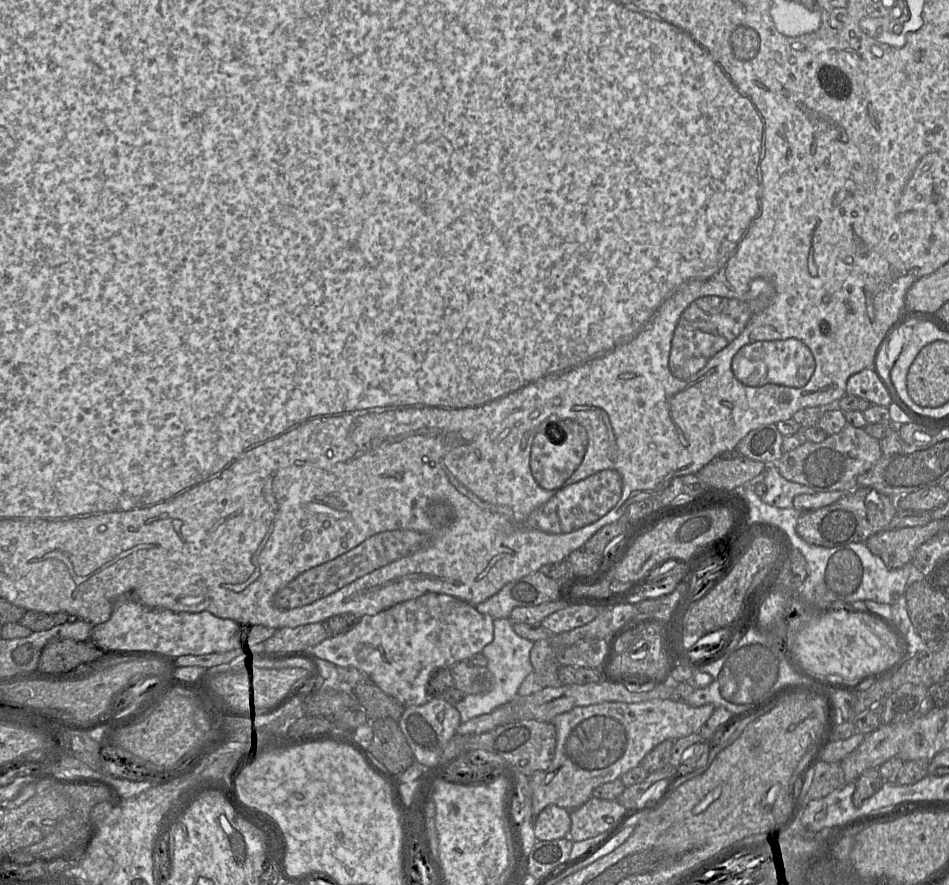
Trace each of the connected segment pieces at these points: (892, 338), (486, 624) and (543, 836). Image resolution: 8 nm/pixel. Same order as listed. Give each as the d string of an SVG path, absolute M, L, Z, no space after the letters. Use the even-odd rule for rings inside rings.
M914 324L910 327L908 333L906 334L900 334L899 330L893 331L892 328L886 340L881 345L881 349L876 361L878 376L887 387L892 398L892 402L896 403L899 407L904 403L899 398L895 390L895 387L890 378L890 372L898 356L904 349L906 343L909 341L913 327Z
M428 592L377 614L359 617L351 629L328 636L310 650L316 657L336 666L353 666L359 669L386 694L400 701L405 707L423 705L430 699L427 684L434 672L451 668L456 663L482 652L493 640L494 618L480 613L475 606L448 594Z
M555 804L546 806L534 820L538 840L555 840L569 835L570 811Z

